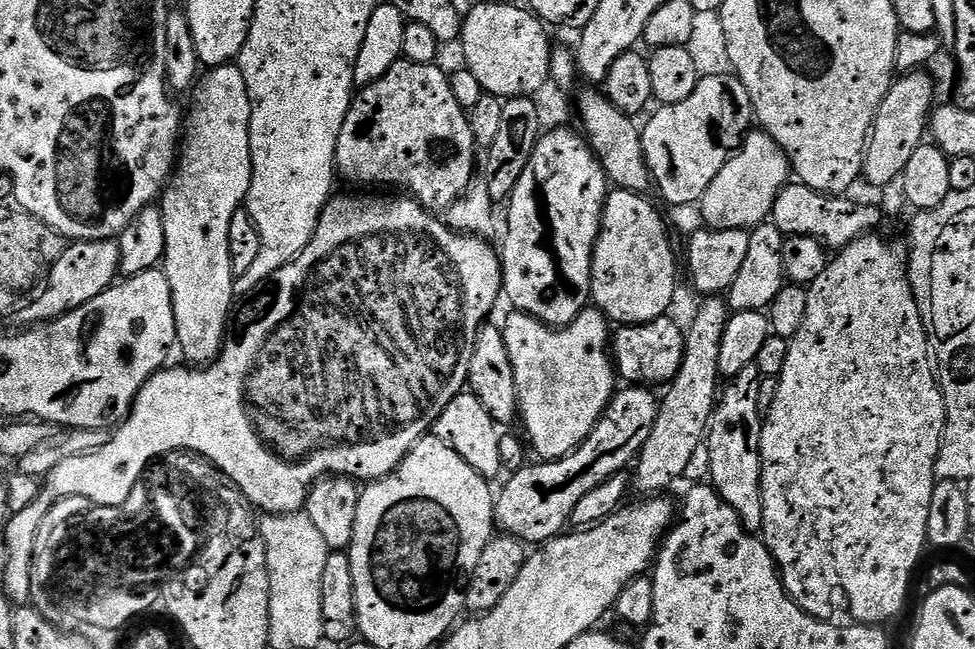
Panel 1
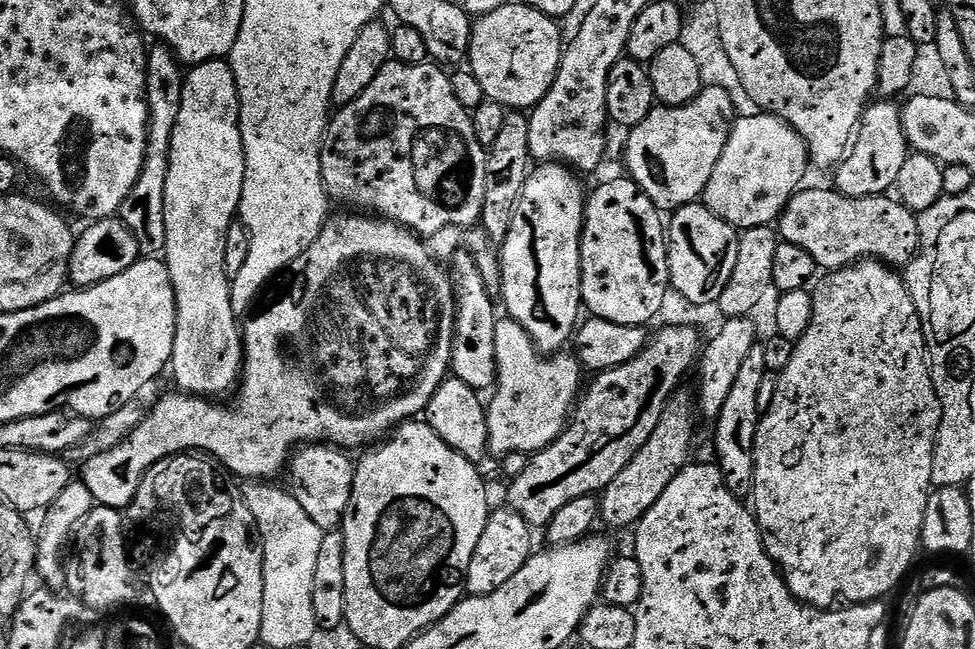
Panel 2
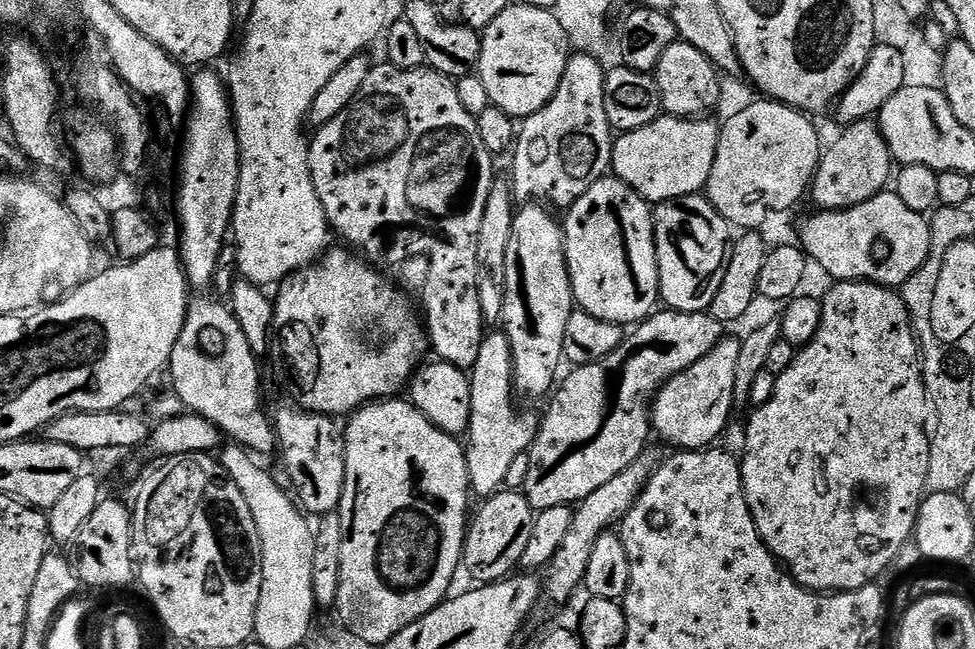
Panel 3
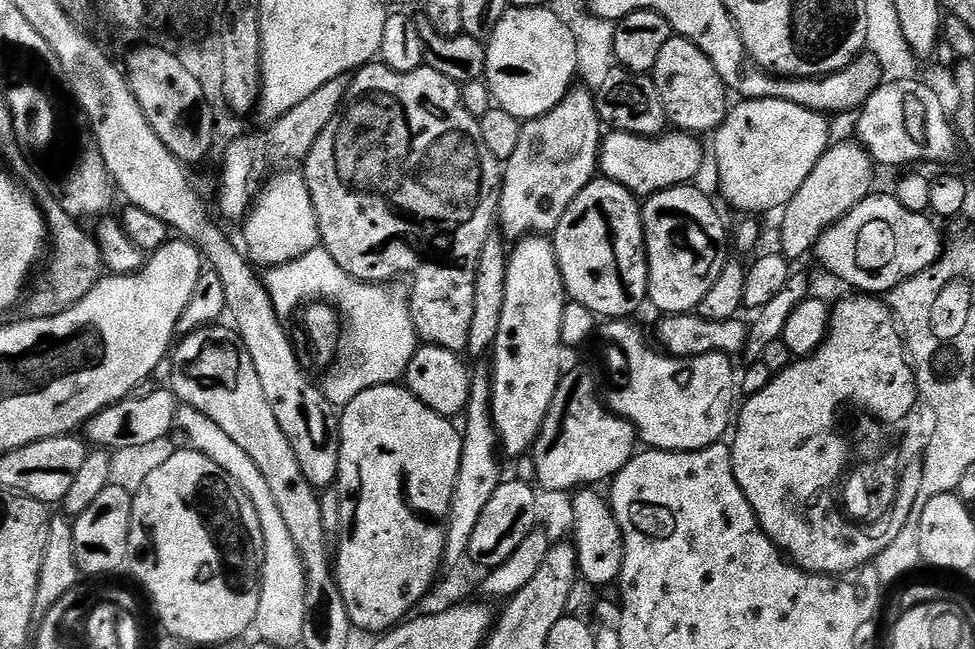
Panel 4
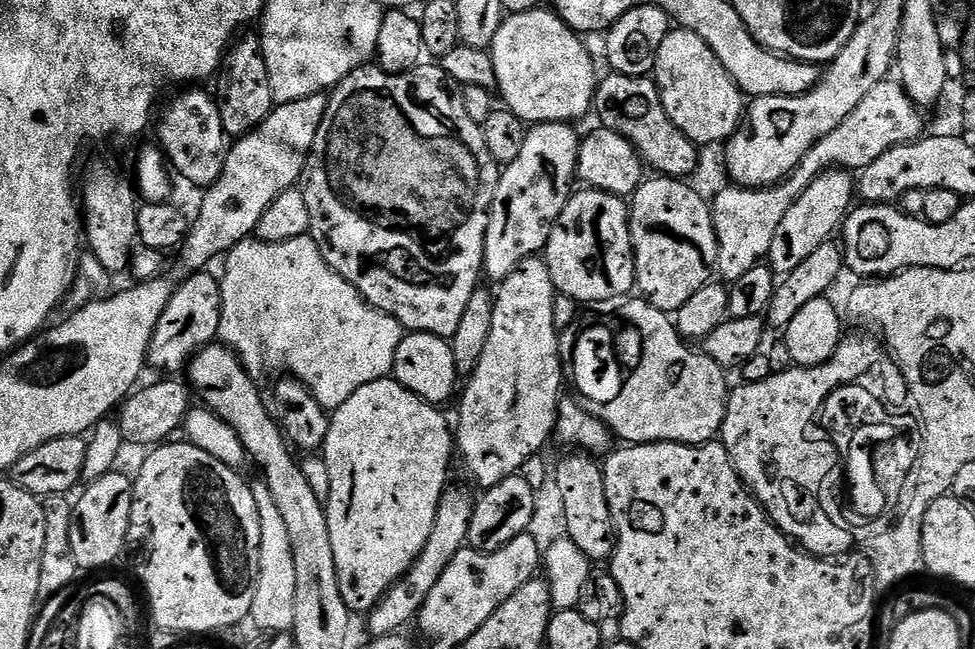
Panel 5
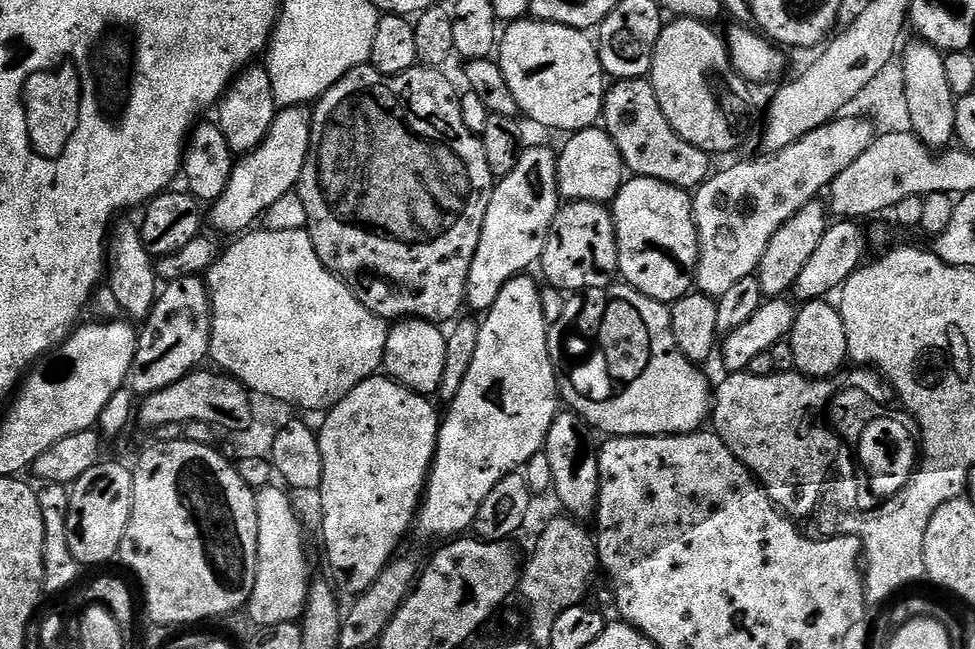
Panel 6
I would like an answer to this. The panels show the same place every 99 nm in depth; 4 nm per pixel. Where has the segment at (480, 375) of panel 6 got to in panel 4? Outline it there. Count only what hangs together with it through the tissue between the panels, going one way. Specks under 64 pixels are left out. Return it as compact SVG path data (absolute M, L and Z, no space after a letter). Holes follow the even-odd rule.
M537 234L515 241L508 257L502 322L498 325L498 338L490 353L492 424L505 457L519 458L535 445L554 402L562 375L560 339L565 303L564 279L558 270L558 258L551 239Z

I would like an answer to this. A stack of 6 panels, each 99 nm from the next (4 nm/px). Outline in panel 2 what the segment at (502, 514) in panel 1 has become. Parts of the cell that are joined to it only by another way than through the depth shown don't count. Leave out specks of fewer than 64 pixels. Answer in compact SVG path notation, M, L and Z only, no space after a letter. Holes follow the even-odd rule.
M690 325L657 327L655 331L656 333L654 331L651 333L650 339L648 343L645 344L644 349L630 362L626 362L622 366L612 368L608 372L601 372L591 377L592 385L590 385L589 388L587 385L586 391L581 395L580 399L576 401L575 409L570 416L571 423L565 428L564 433L557 438L553 444L535 453L535 455L529 459L526 470L522 470L522 474L518 474L518 478L507 485L509 487L508 500L506 500L507 507L517 512L526 523L532 525L533 529L540 530L547 526L550 522L550 518L554 518L554 514L558 514L558 510L562 510L562 506L566 506L566 502L574 502L574 498L599 494L603 492L604 487L610 482L614 482L614 478L618 478L618 474L622 474L622 470L630 462L630 458L634 458L634 454L638 454L638 450L642 450L642 446L646 446L646 438L650 438L650 434L654 434L654 426L658 426L658 418L662 418L662 410L667 406L672 393L677 391L679 384L676 383L678 383L691 368L693 371L694 365L699 361L702 355L702 332L698 328L692 328Z

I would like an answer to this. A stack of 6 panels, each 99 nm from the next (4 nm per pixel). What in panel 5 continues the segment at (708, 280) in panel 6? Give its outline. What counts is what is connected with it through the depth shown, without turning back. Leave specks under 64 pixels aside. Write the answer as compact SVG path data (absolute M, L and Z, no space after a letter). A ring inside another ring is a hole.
M892 78L886 79L878 86L874 86L874 90L870 90L870 94L866 94L866 98L862 98L862 102L858 102L858 106L854 106L854 110L850 110L850 114L846 114L846 118L842 118L842 122L838 122L838 126L834 126L834 130L830 130L830 134L826 134L826 138L819 140L808 151L806 158L802 158L802 162L798 162L798 166L785 180L781 180L778 184L772 184L768 188L724 187L710 201L712 221L718 238L716 268L719 275L721 272L725 276L723 279L728 282L737 280L742 278L742 274L746 274L746 270L750 270L767 257L770 242L774 242L774 230L778 230L782 218L786 218L786 210L790 210L792 203L802 195L806 186L810 186L810 182L814 182L816 176L822 175L829 168L862 170L866 166L870 166L870 162L882 158L882 154L886 154L886 150L894 150L894 146L902 146L912 140L921 139L925 135L926 124L924 128L924 120L920 116L923 116L921 109L917 108L916 104L908 97L904 85Z

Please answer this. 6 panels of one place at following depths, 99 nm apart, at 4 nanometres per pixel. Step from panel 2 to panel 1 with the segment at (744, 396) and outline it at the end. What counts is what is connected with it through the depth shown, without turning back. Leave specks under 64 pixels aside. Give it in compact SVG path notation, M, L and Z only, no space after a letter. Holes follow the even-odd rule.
M755 364L746 366L742 374L731 377L719 393L712 423L708 426L706 452L708 448L708 472L712 475L711 487L738 514L745 532L759 533L762 522L762 415L759 412L758 396L762 377Z

